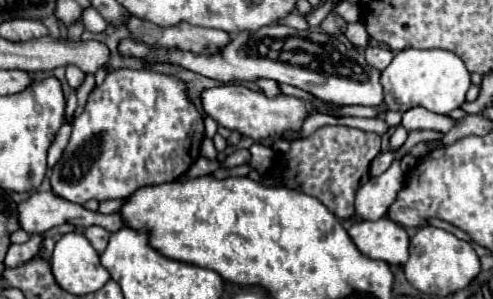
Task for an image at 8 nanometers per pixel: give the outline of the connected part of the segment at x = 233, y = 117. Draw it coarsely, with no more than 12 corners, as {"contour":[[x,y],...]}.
{"contour":[[241,84],[201,92],[203,112],[253,140],[299,130],[317,108]]}

